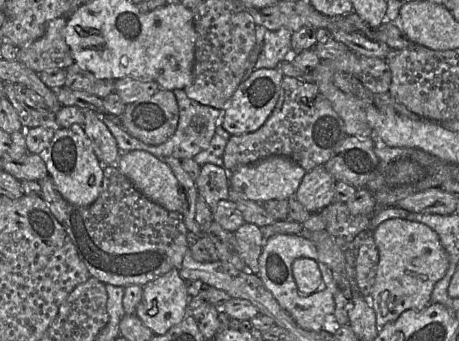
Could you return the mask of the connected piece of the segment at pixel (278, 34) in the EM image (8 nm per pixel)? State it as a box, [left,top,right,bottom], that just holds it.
[256,28,294,68]

